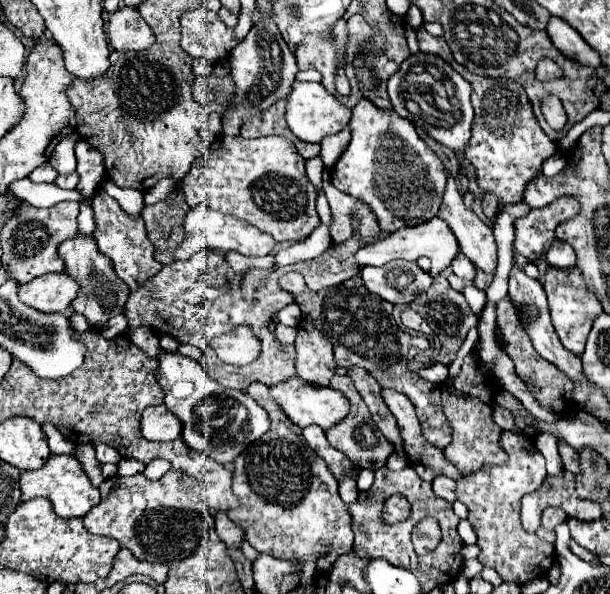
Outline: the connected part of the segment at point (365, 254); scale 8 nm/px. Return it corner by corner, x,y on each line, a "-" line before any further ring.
433,218
431,222
425,222
423,226
415,226
415,228
403,228
397,230
395,234
389,234
385,238
377,238
377,242
369,242
363,248
357,250
357,260
361,266
383,266
389,260
419,260
421,256
427,256
431,260
431,276
441,274
447,266
451,266
453,258
457,258
457,254
461,252
459,242
455,238
455,234
451,232
451,228
447,226
445,220
441,218

